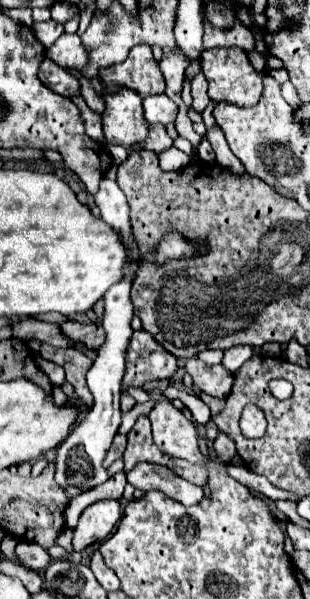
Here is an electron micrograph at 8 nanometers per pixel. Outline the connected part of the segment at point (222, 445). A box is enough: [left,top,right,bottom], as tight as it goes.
[214,430,236,462]

